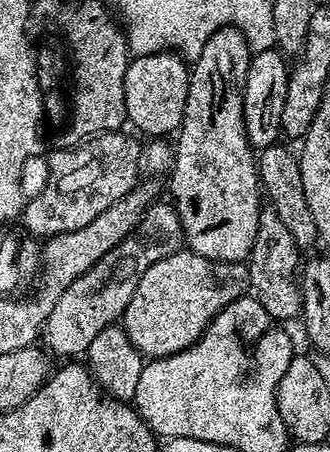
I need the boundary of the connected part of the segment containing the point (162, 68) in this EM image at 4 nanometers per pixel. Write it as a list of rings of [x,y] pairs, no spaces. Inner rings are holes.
[[[175,52],[162,54],[137,54],[126,68],[126,112],[127,121],[133,122],[144,136],[175,135],[180,129],[186,112],[188,76],[190,66]]]

